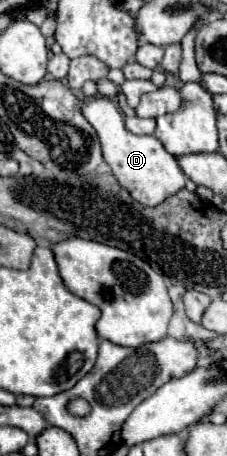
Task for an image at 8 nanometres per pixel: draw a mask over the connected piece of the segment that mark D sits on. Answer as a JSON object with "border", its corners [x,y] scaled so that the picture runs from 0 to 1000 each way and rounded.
{"border":[[[467,211],[370,215],[352,228],[352,246],[370,250],[370,259],[388,259],[405,281],[423,285],[449,316],[458,351],[493,368],[493,382],[573,421],[590,439],[643,452],[687,452],[811,412],[819,386],[793,373],[775,346],[740,338],[731,325],[678,298],[599,298],[564,289],[546,276],[546,254],[529,254],[537,246],[520,237],[520,224]]]}

